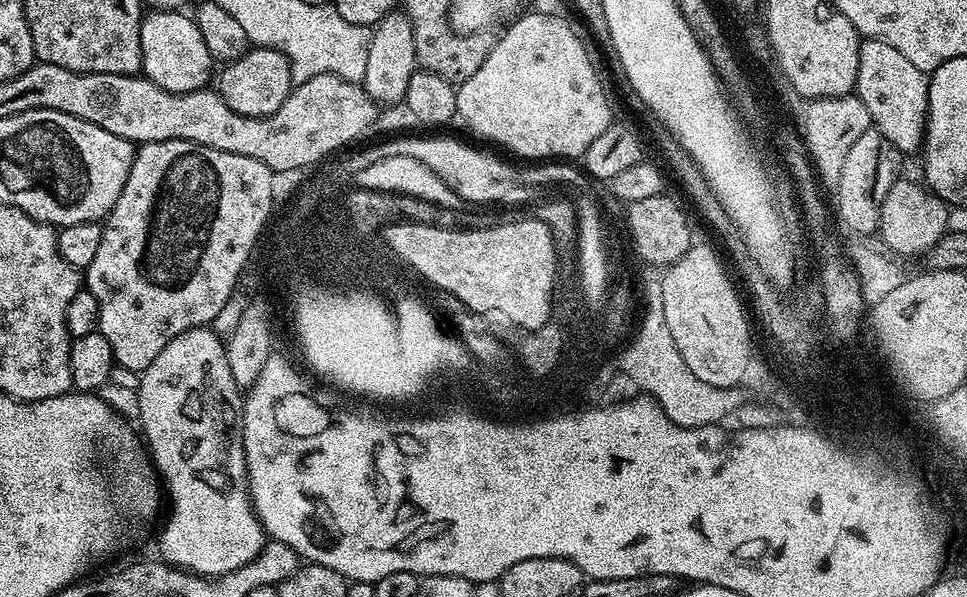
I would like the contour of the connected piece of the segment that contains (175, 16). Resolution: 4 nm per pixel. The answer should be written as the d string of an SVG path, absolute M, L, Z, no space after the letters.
M149 11L140 21L140 45L142 46L140 66L143 75L158 86L162 86L162 90L186 94L209 87L214 76L214 68L212 72L214 61L210 50L206 50L202 30L198 30L195 19L187 11Z

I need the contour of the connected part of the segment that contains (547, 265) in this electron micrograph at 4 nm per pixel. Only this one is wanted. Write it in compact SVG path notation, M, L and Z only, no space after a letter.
M535 218L511 220L509 219L507 222L493 228L437 228L434 225L406 222L401 228L392 229L388 234L388 238L392 244L395 244L396 251L403 256L407 256L408 260L416 264L417 268L420 268L422 272L428 273L428 276L436 280L437 284L443 284L444 287L452 288L452 291L459 292L460 296L468 301L468 304L476 305L476 308L500 308L501 311L509 312L513 320L518 320L522 324L528 325L528 327L536 327L548 313L548 291L551 287L552 277L551 257L556 254L555 242L552 241L551 230L542 221Z

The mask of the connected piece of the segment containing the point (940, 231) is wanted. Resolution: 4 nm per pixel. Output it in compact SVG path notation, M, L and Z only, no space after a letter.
M898 178L885 194L880 207L878 236L884 239L883 247L898 257L910 258L919 252L920 255L926 254L944 237L948 229L949 205L928 191L927 187L917 184Z

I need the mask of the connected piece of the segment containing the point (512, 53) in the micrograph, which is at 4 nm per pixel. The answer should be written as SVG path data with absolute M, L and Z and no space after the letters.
M527 12L517 15L503 29L505 32L493 43L490 54L486 54L486 62L470 78L459 81L456 88L459 119L464 119L478 135L528 160L540 160L543 156L583 157L590 142L614 123L604 84L579 34L562 17L548 12Z

